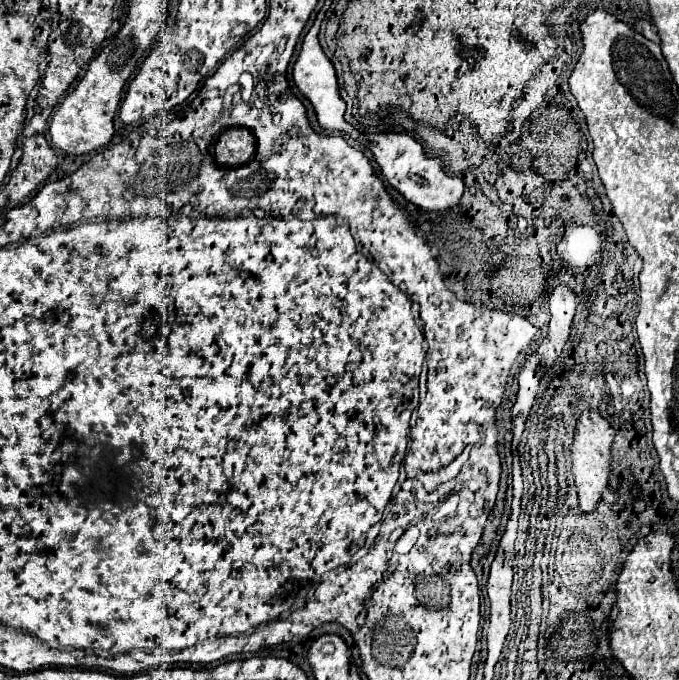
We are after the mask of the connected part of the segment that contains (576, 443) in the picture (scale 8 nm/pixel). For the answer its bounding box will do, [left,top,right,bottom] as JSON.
[571,411,615,513]

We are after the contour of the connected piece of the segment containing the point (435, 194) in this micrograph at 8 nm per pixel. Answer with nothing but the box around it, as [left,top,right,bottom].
[371,133,463,211]

